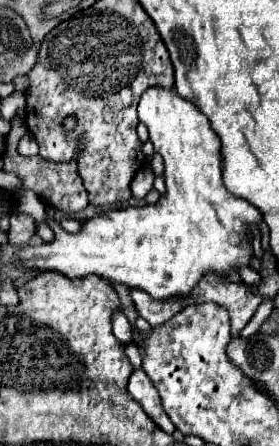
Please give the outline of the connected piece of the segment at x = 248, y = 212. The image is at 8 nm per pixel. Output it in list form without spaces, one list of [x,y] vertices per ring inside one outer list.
[[[150,88],[142,94],[138,104],[140,122],[146,124],[150,132],[150,142],[154,150],[164,158],[164,180],[166,194],[152,206],[142,208],[112,208],[108,212],[98,212],[94,218],[84,220],[80,232],[68,234],[58,222],[54,222],[54,240],[38,246],[24,246],[16,252],[16,268],[28,268],[36,272],[60,272],[68,278],[86,278],[96,274],[110,282],[124,284],[128,288],[138,288],[150,294],[154,300],[164,300],[176,294],[188,294],[204,272],[226,272],[230,268],[248,266],[252,258],[252,244],[248,240],[248,224],[258,224],[262,214],[244,198],[230,194],[222,182],[222,156],[220,142],[210,128],[210,120],[192,104],[186,102],[178,92],[166,88]]]

